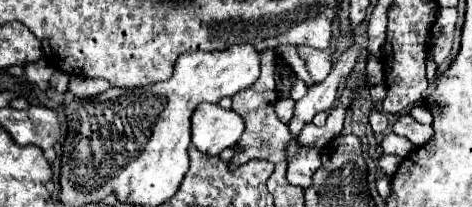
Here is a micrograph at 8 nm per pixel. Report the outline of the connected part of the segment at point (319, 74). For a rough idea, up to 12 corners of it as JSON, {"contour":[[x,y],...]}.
{"contour":[[340,18],[332,20],[326,50],[297,46],[310,78],[322,82],[332,70],[332,54],[340,38]]}

